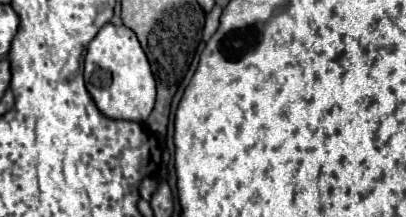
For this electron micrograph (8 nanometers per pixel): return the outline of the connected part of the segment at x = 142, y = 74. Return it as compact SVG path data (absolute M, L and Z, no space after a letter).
M106 24L90 42L84 66L86 88L102 114L106 114L108 118L134 120L140 124L148 120L156 100L156 80L150 62L130 28Z

